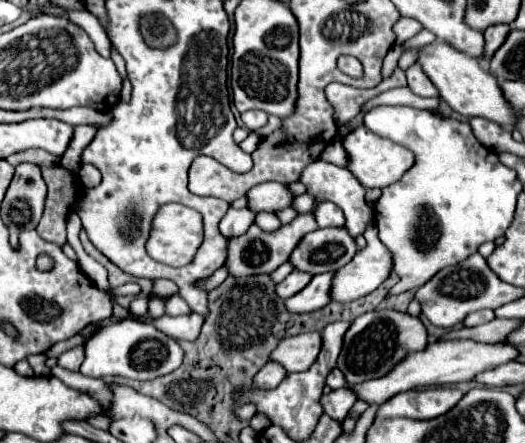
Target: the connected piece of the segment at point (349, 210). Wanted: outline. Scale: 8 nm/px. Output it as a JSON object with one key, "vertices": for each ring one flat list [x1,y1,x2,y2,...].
{"vertices":[[317,160,317,162,309,164,309,166,303,170,301,182,307,186,307,192,317,198,317,202,329,200,329,202,335,202,335,204,343,210,345,219,348,220,347,226,353,228,354,238,365,232,367,224,369,224,373,214,369,212,369,206,367,206,367,202,365,202,365,188,357,182,357,178,355,178,347,168,339,168,339,166,335,166,335,164]]}

